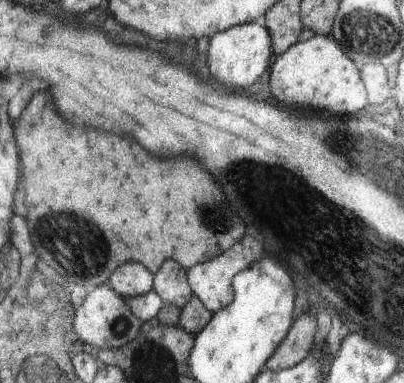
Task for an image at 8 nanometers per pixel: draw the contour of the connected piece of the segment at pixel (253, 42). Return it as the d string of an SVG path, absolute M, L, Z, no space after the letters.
M253 22L239 24L238 26L217 32L209 39L208 68L222 84L232 88L248 88L254 84L262 72L268 68L272 56L272 42L270 42L268 29Z

